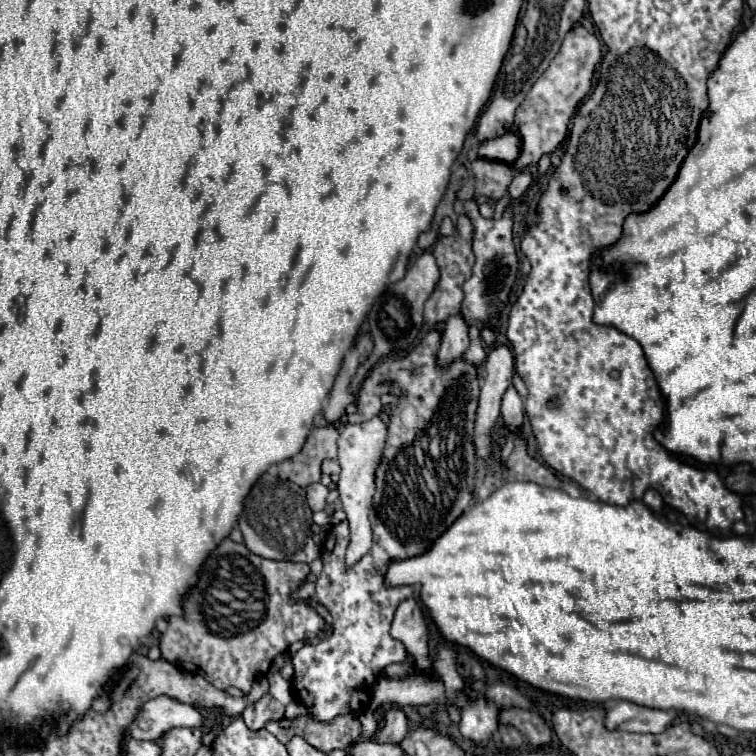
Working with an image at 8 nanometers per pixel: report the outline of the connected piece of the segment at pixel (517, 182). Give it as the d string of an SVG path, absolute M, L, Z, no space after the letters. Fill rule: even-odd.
M518 171L518 173L514 175L510 187L508 187L508 193L512 195L512 199L518 199L518 197L530 187L532 179L534 179L534 177L532 177L530 171Z

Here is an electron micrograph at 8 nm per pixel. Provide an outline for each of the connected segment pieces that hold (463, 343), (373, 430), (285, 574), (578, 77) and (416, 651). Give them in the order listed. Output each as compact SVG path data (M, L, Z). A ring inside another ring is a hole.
M454 315L446 321L444 327L444 335L442 335L442 345L438 351L438 367L450 365L452 361L460 359L466 349L468 349L468 325L464 323L464 319L460 315Z
M380 415L372 417L366 423L356 423L356 425L346 423L340 429L338 463L342 467L342 473L338 481L338 491L340 491L342 509L346 511L350 523L350 545L346 553L346 565L354 565L372 547L372 529L368 521L368 511L372 507L372 497L374 497L374 473L376 467L380 465L386 437L388 437L388 423L382 421Z
M224 539L204 563L196 587L192 587L184 597L184 615L168 619L168 631L160 637L162 659L178 665L188 673L200 673L218 689L238 687L248 693L252 683L260 675L268 673L272 659L284 653L288 645L302 639L314 639L322 633L324 619L316 609L312 609L306 601L296 601L290 605L292 593L302 587L308 573L310 567L306 563L262 559L250 553L244 545Z
M582 25L568 31L568 35L562 41L560 53L550 61L550 67L540 75L540 79L532 85L528 97L516 109L514 129L522 139L520 157L514 163L516 169L524 169L532 163L538 163L538 159L544 153L552 153L564 141L568 133L568 123L576 107L592 89L594 69L600 59L602 59L602 45L596 35L588 33Z
M414 597L402 601L396 609L390 635L404 643L406 651L410 653L410 657L414 659L420 671L424 671L426 675L432 675L430 673L432 657L428 651L428 631L430 629L426 625L426 619L424 619L424 613L418 601Z

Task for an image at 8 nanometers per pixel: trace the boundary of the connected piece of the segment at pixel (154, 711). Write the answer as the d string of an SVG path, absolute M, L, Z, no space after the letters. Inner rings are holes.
M170 697L150 699L134 723L128 727L130 737L158 741L168 729L174 727L200 727L204 721L202 713L186 703L180 703Z

